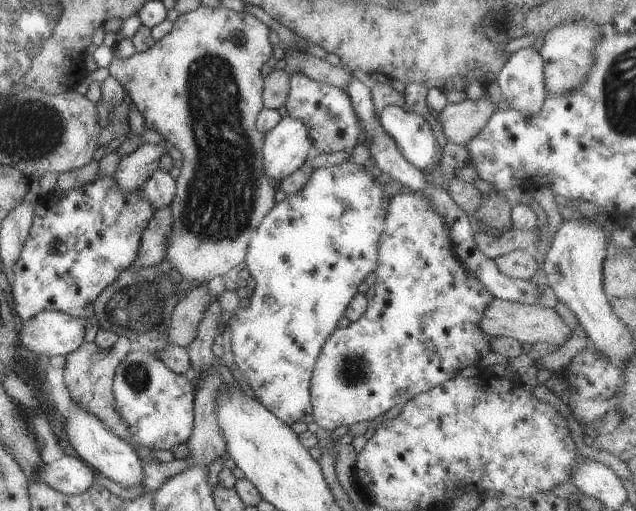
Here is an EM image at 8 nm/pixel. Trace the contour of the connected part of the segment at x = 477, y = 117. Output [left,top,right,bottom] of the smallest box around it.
[437,92,495,146]

